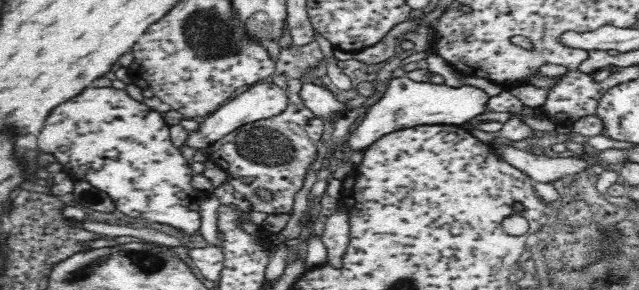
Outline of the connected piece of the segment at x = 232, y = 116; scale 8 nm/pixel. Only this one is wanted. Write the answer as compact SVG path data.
M258 82L232 100L227 101L224 105L221 105L205 118L197 129L189 131L183 145L195 149L195 152L199 149L206 149L210 144L217 142L240 126L281 114L287 108L287 105L288 94L286 89L275 85L273 82Z

